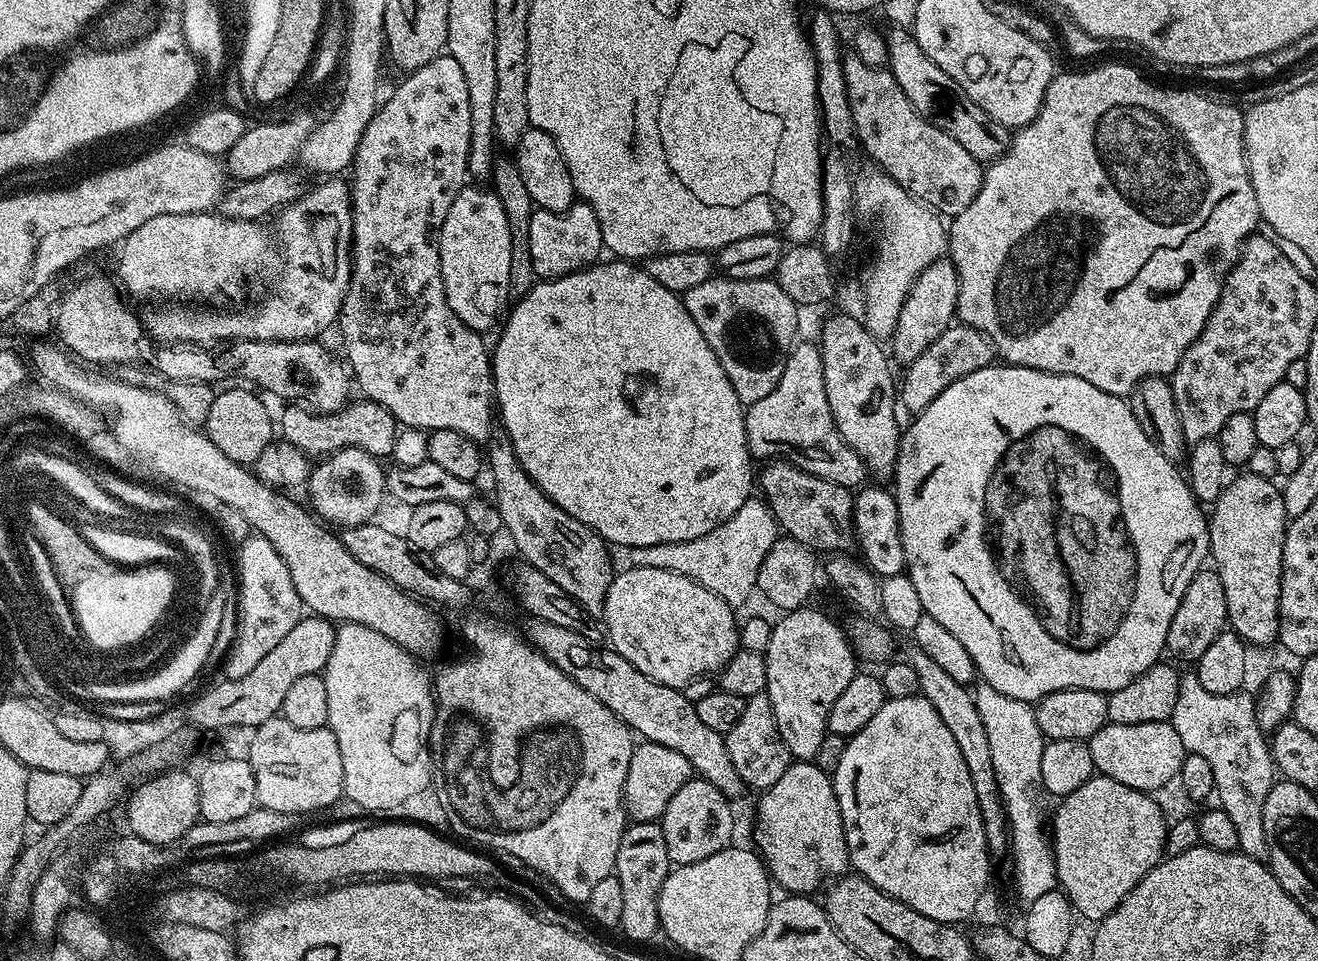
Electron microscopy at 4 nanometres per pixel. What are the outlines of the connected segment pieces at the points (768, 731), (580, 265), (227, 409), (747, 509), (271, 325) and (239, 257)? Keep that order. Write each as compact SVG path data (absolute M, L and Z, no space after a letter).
M767 691L754 694L744 702L742 718L734 725L734 730L723 733L726 750L730 750L730 762L734 762L734 770L738 770L738 778L749 789L763 790L774 786L782 774L794 763L794 758L782 742L782 734L778 734L778 722L774 718L774 706L770 706Z
M577 202L565 212L546 212L536 210L530 219L530 256L533 258L533 269L540 280L556 280L559 276L569 276L572 272L580 272L601 259L600 252L605 251L602 230L598 226L598 218L589 204Z
M240 387L244 388L216 392L202 431L210 438L210 442L214 442L214 446L218 446L218 450L222 450L222 454L226 454L226 458L234 458L234 462L252 466L258 458L262 458L262 450L274 443L274 416L268 413L267 406L255 396L257 393L251 387Z
M749 498L722 526L702 534L702 538L681 544L659 544L631 549L631 563L638 568L665 568L682 574L718 594L727 604L739 606L757 591L758 570L766 554L778 537L778 525L767 503L760 498Z
M328 178L317 188L309 187L293 204L281 208L276 220L276 236L284 251L284 273L272 292L256 309L252 316L236 312L233 316L215 316L212 312L191 312L188 308L156 308L143 313L144 331L153 341L164 346L190 344L212 346L215 340L235 342L237 340L316 340L340 319L340 307L346 298L346 290L352 277L352 193L349 185L340 178Z
M211 211L158 214L158 218L142 222L142 226L138 226L138 230L131 232L119 245L120 261L116 264L115 279L129 297L137 296L140 300L155 292L164 296L228 296L243 282L244 276L267 262L268 244L264 241L264 226L255 220L227 220L225 216Z

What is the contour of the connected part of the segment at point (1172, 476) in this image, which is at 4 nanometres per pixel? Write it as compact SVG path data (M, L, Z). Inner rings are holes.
M989 366L982 370L974 370L974 374L966 374L966 378L958 378L958 382L946 386L946 390L942 390L942 394L938 394L938 398L934 398L934 402L930 402L930 406L926 406L926 410L915 413L913 420L916 421L909 428L907 425L903 429L894 473L894 481L896 480L894 495L900 515L902 546L906 554L904 563L906 575L918 590L926 615L934 618L934 622L942 622L942 626L946 626L946 630L950 630L950 634L954 634L954 638L958 638L958 642L962 642L962 646L966 646L966 654L970 654L970 658L974 662L977 677L983 683L994 686L994 690L998 690L998 694L1007 694L1009 698L1038 702L1046 694L1067 688L1094 690L1105 694L1114 690L1122 690L1122 686L1134 682L1134 678L1138 678L1138 674L1153 668L1163 657L1160 655L1165 655L1170 622L1174 622L1174 610L1178 610L1178 602L1182 602L1182 594L1186 594L1186 586L1190 586L1190 578L1194 578L1194 574L1199 568L1205 567L1210 556L1208 516L1200 501L1192 493L1192 487L1188 485L1185 473L1181 469L1179 472L1176 469L1177 465L1170 458L1166 458L1166 454L1162 454L1162 450L1158 450L1158 446L1154 446L1154 442L1150 442L1150 438L1146 438L1146 430L1142 430L1142 426L1138 426L1138 418L1134 418L1132 405L1127 399L1114 394L1106 394L1106 390L1098 390L1098 386L1090 386L1090 382L1086 382L1082 378L1059 376L1033 368L996 367Z

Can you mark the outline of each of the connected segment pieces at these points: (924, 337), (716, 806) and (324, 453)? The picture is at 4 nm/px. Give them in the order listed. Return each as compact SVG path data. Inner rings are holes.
M941 258L931 264L908 291L906 302L898 314L898 326L894 326L894 334L890 338L890 356L897 365L907 366L938 338L956 320L958 306L958 274L952 261Z
M693 778L670 798L670 806L666 806L658 823L664 831L668 859L673 865L702 862L702 858L710 858L710 854L718 854L718 850L729 847L732 840L732 808L729 797L718 790L709 780Z
M360 398L360 401L349 403L340 412L317 412L313 414L307 407L292 402L281 416L278 416L278 432L285 441L304 449L316 458L327 458L341 448L357 448L377 458L391 457L398 425L396 419L382 406L372 400ZM316 455L316 456L315 456ZM385 456L385 457L384 457Z

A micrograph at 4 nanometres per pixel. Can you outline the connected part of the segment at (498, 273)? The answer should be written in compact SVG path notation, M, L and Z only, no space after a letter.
M465 185L451 203L437 235L443 286L451 310L481 334L501 323L510 302L512 240L503 204L491 190Z

